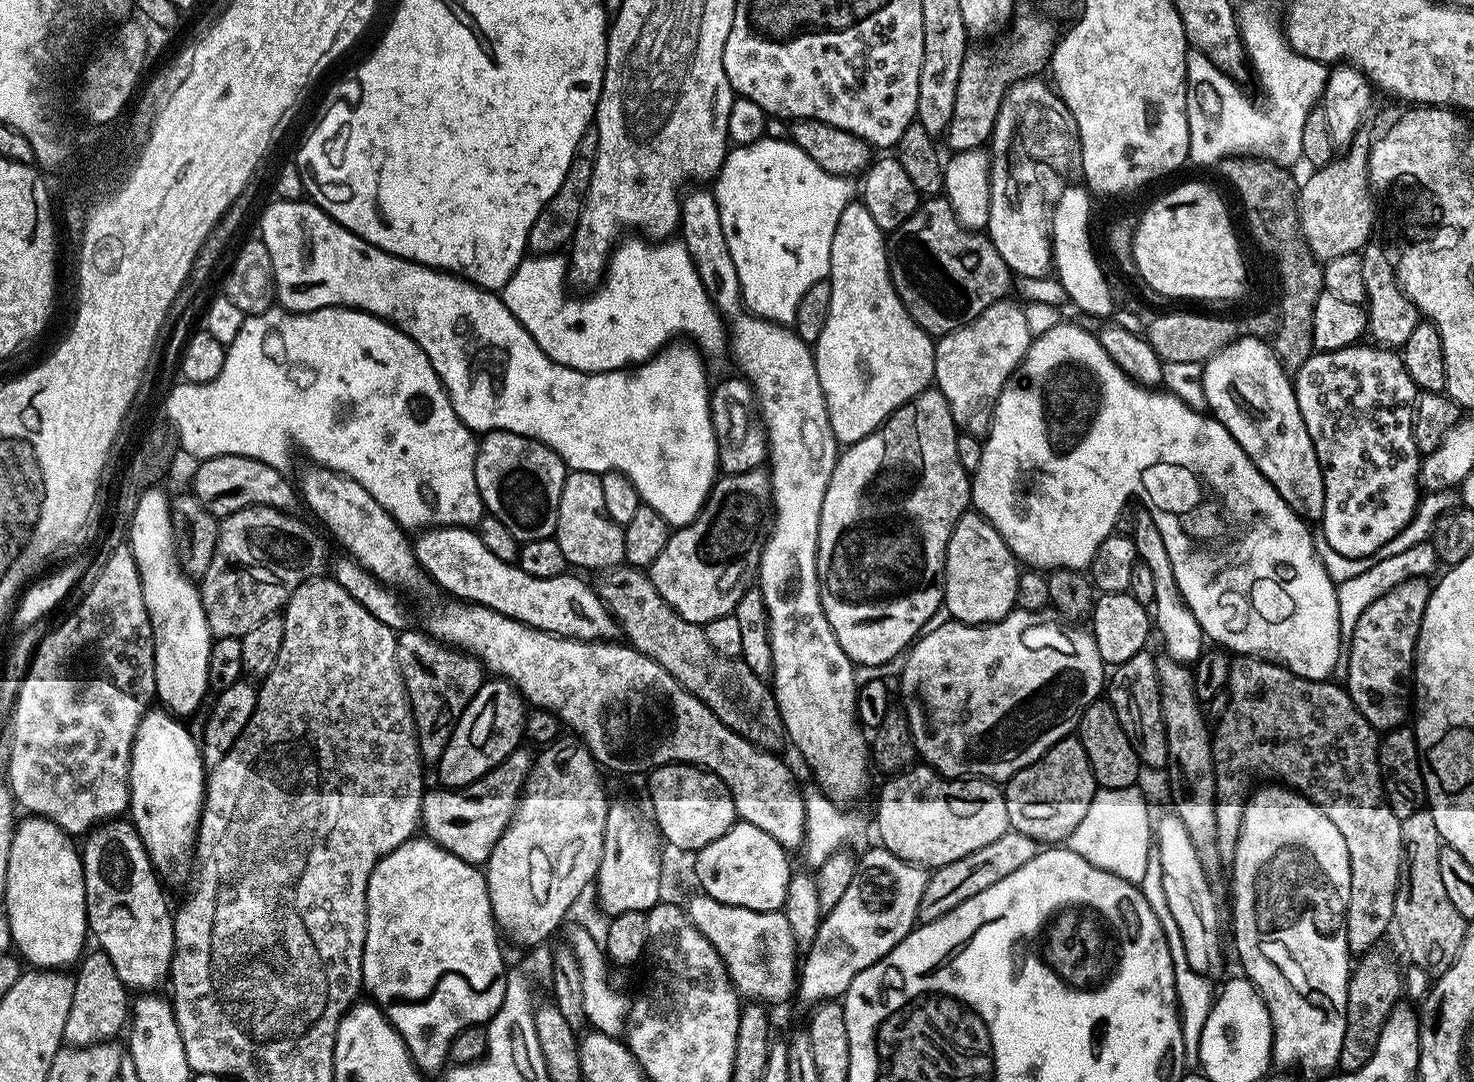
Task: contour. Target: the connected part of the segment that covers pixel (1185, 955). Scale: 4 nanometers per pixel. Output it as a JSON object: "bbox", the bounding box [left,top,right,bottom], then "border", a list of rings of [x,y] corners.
{"bbox":[1138,855,1214,1066],"border":[[[1155,855],[1151,856],[1146,862],[1146,874],[1138,887],[1146,898],[1146,902],[1150,902],[1150,910],[1154,910],[1154,914],[1166,934],[1166,942],[1170,946],[1170,958],[1174,962],[1176,1003],[1180,1010],[1180,1025],[1182,1026],[1182,1038],[1184,1039],[1184,1059],[1189,1065],[1196,1066],[1200,1063],[1202,1026],[1206,1026],[1206,1018],[1212,1009],[1214,987],[1212,988],[1211,982],[1192,965],[1193,957],[1184,945],[1182,930],[1178,930],[1178,921],[1170,911],[1170,902],[1166,898],[1166,890],[1162,886],[1162,862]]]}

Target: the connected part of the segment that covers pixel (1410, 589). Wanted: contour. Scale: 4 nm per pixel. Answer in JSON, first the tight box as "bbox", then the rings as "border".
{"bbox":[1346,578,1433,730],"border":[[[1424,578],[1403,580],[1386,594],[1382,594],[1366,610],[1362,610],[1362,618],[1354,626],[1350,643],[1346,648],[1346,664],[1348,660],[1348,684],[1346,691],[1354,706],[1377,730],[1391,730],[1401,727],[1408,716],[1408,707],[1414,704],[1414,661],[1416,658],[1416,639],[1422,626],[1422,618],[1426,614],[1428,599],[1433,590],[1431,583]]]}

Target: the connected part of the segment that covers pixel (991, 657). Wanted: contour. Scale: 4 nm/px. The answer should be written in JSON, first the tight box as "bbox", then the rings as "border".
{"bbox":[898,610,1106,782],"border":[[[1013,610],[992,624],[963,624],[962,621],[953,619],[949,619],[947,623],[940,624],[937,628],[929,627],[907,649],[906,668],[898,677],[898,683],[900,683],[900,696],[904,699],[902,711],[908,718],[908,725],[916,743],[919,759],[927,767],[948,777],[949,780],[979,778],[993,782],[1006,782],[1015,772],[1030,766],[1038,758],[1042,758],[1042,754],[1046,754],[1050,746],[1054,746],[1062,738],[1073,735],[1079,729],[1082,714],[1095,700],[1101,699],[1105,691],[1106,665],[1104,659],[1098,654],[1098,646],[1094,642],[1091,631],[1087,627],[1077,626],[1075,623],[1058,618],[1055,611]]]}

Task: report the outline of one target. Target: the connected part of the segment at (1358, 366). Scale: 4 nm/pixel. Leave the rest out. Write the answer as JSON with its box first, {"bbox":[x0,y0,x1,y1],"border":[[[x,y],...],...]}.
{"bbox":[1294,342,1422,558],"border":[[[1361,342],[1333,352],[1313,351],[1312,357],[1295,369],[1294,387],[1302,422],[1310,430],[1322,470],[1326,490],[1322,529],[1326,541],[1346,558],[1372,555],[1411,522],[1422,495],[1422,453],[1414,442],[1412,429],[1417,386],[1395,351]]]}

